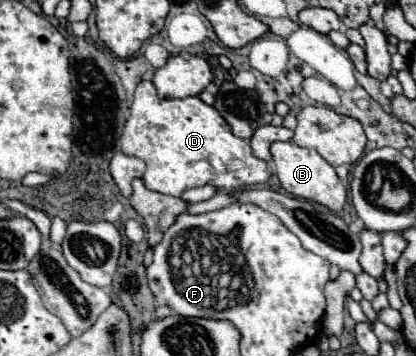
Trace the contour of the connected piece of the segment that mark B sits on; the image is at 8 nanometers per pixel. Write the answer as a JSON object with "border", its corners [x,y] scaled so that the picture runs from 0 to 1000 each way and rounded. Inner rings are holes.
{"border":[[[661,396],[661,402],[651,402],[651,435],[656,435],[661,480],[666,480],[675,520],[704,553],[728,553],[728,559],[772,570],[796,593],[820,593],[829,581],[829,570],[834,570],[829,520],[810,497],[805,475],[757,419],[733,419],[733,413],[700,402],[700,396],[690,396],[690,402]]]}

